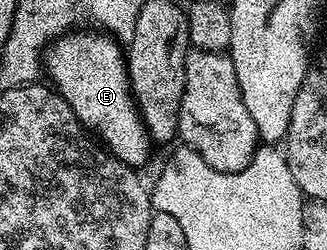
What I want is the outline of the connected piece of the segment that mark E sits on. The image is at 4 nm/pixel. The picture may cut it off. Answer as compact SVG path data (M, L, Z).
M98 29L84 31L87 31L84 35L75 35L79 33L61 35L49 44L42 61L45 75L52 79L50 82L54 90L59 92L62 99L69 105L69 109L73 109L77 121L81 121L81 125L86 127L106 150L117 156L125 165L136 169L142 168L142 163L151 155L153 141L139 117L135 98L131 96L131 82L127 76L124 48L112 36Z

